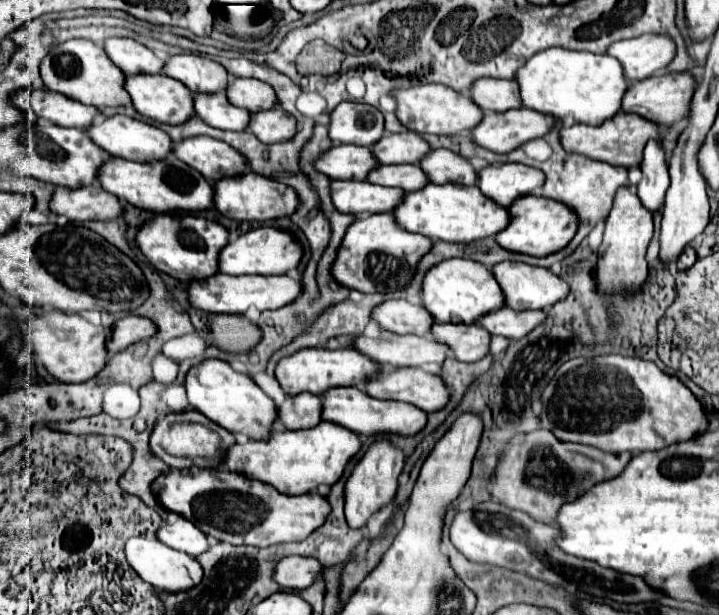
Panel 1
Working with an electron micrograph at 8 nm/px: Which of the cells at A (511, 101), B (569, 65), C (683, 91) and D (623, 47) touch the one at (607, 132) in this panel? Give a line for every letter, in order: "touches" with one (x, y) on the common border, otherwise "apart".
A: apart
B: touches (591, 124)
C: touches (640, 115)
D: apart

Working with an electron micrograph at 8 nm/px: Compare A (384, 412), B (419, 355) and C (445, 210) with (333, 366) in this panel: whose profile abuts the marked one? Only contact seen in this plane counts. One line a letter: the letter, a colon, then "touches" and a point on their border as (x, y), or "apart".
A: touches (339, 386)
B: touches (365, 356)
C: apart

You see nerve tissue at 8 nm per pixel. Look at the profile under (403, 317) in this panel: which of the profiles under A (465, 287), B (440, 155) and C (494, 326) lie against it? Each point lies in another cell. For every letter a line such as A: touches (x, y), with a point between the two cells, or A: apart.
A: touches (427, 311)
B: apart
C: apart

